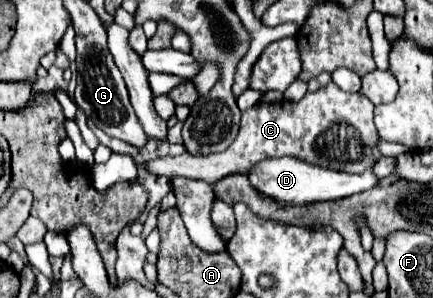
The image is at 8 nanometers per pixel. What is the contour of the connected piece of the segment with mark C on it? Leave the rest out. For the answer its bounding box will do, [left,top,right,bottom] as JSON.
[145,83,381,183]

